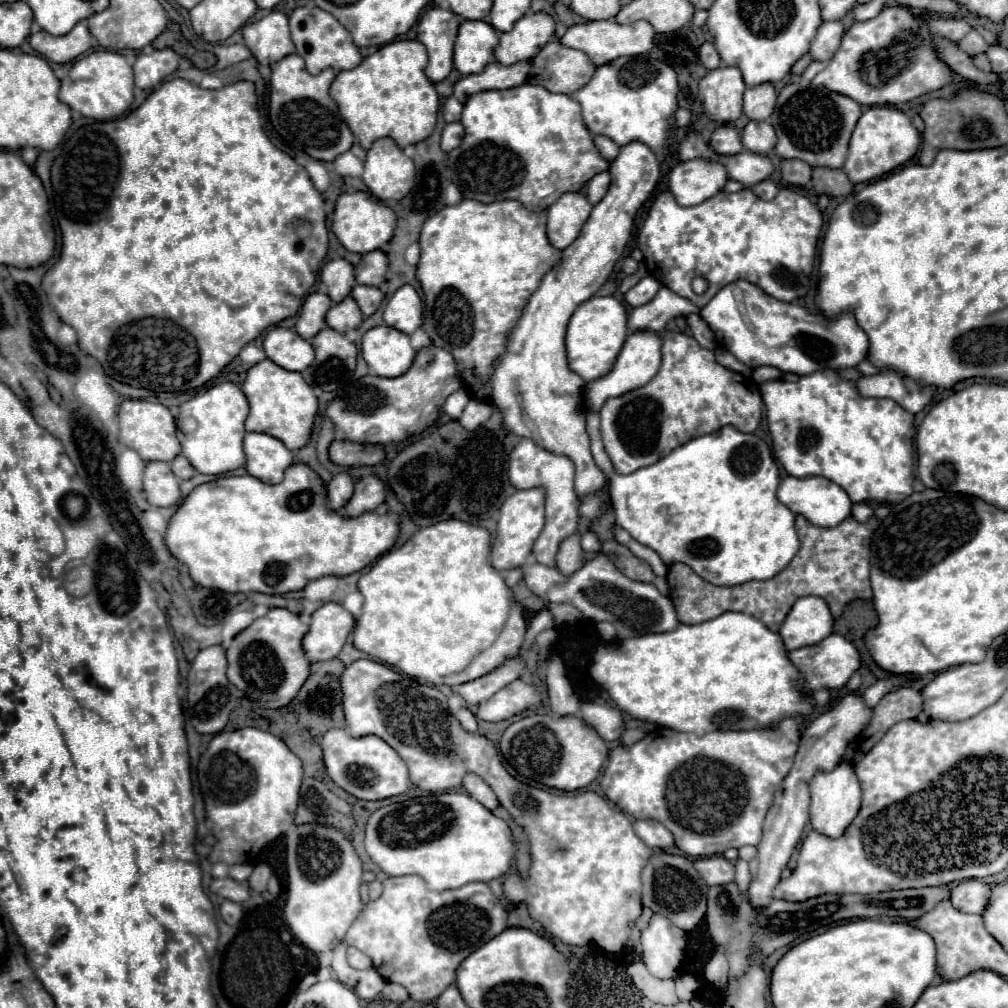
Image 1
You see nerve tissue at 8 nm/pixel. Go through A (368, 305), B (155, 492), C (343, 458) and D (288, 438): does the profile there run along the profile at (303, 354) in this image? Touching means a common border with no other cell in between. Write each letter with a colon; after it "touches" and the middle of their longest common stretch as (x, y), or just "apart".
A: apart
B: apart
C: apart
D: touches (281, 366)

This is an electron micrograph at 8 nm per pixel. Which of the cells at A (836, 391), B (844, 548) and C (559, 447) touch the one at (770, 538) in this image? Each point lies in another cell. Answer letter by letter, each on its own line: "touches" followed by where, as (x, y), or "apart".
A: touches (773, 455)
B: touches (744, 581)
C: touches (591, 452)

